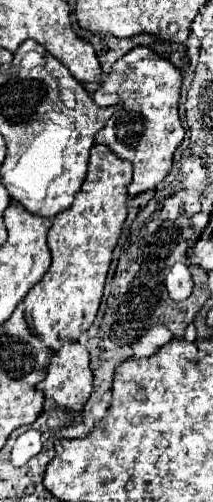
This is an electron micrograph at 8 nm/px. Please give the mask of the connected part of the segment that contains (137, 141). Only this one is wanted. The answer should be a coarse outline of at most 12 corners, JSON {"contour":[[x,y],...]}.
{"contour":[[135,46],[95,102],[123,102],[97,132],[155,188],[185,136],[181,72]]}

